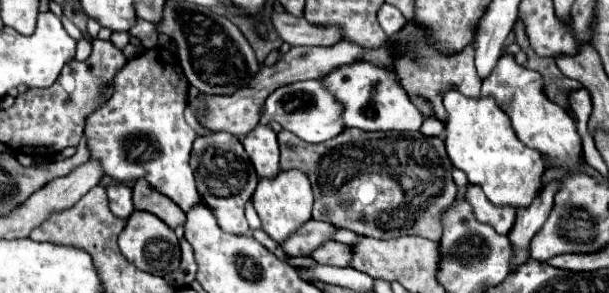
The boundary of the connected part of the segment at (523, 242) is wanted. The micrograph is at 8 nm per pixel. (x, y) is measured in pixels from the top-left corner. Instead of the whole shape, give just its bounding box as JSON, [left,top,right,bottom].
[509,181,557,273]

